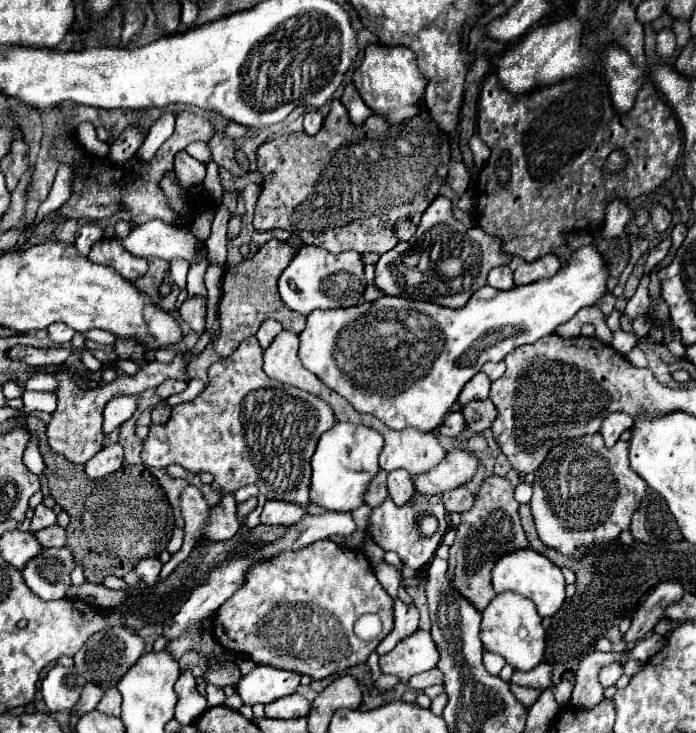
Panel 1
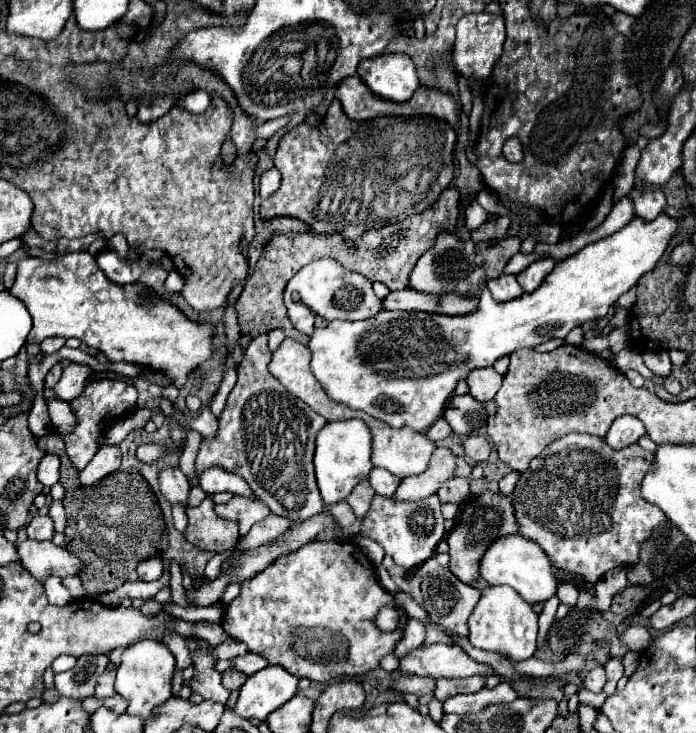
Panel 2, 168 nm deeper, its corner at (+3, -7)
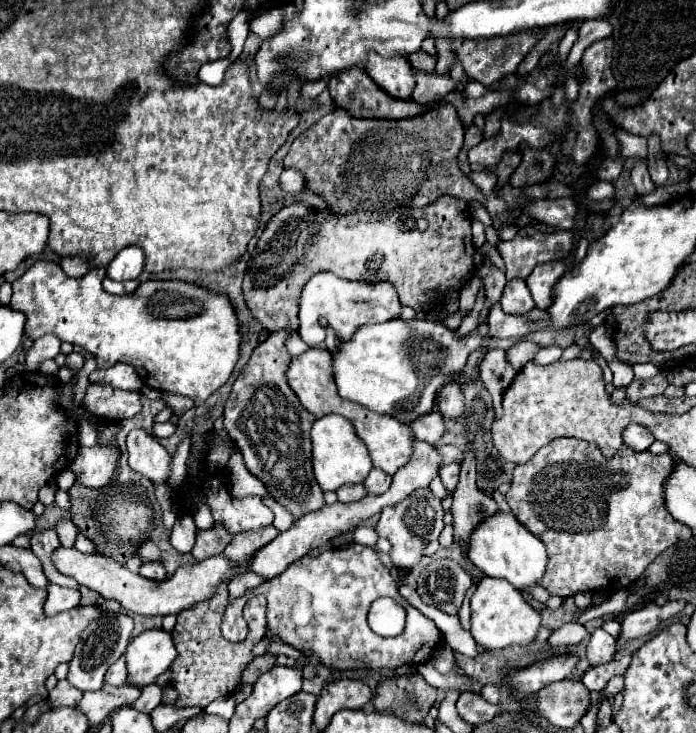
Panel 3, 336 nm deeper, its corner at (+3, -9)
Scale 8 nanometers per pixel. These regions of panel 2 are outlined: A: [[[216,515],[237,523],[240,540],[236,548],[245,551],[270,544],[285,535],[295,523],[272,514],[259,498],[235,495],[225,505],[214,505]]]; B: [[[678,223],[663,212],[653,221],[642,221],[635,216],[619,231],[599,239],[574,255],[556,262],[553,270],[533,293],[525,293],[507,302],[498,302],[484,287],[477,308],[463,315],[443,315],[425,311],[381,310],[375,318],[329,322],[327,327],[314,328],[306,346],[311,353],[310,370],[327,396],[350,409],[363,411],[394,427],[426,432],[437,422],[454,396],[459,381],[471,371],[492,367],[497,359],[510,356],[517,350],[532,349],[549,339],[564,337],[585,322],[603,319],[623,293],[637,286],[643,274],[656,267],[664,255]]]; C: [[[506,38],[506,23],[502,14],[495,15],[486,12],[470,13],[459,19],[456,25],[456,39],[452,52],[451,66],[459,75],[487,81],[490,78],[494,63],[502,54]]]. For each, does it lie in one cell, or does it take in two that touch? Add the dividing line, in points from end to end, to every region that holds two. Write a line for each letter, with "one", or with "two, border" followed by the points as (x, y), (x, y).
A: two, border (272, 514), (261, 518), (240, 537)
B: one
C: one

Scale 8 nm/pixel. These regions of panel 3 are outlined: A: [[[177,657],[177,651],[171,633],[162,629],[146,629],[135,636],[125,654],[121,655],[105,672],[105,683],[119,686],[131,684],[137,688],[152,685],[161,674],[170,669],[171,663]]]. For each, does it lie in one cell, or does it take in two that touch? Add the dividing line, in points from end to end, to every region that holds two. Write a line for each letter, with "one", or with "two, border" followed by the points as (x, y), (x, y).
A: two, border (124, 655), (127, 669), (128, 683)

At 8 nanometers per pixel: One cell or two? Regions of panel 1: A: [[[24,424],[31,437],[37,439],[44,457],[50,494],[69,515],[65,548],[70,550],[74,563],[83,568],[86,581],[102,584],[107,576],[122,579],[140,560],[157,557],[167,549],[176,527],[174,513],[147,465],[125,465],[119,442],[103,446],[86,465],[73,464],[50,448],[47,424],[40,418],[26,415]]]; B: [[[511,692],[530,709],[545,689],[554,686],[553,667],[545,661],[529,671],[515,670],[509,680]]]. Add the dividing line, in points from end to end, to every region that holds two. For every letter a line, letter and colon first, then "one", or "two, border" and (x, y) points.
A: two, border (123, 463), (112, 473), (97, 479), (91, 479), (84, 472), (85, 465)
B: two, border (510, 683), (523, 687), (541, 687), (544, 689)

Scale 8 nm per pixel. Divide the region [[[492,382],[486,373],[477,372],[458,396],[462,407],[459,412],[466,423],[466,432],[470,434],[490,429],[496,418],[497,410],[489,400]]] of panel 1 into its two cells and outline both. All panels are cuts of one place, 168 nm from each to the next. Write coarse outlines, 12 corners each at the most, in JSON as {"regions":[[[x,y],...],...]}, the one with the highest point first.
{"regions":[[[484,372],[466,383],[458,403],[489,398],[492,380]],[[489,398],[461,405],[466,432],[492,427],[497,410]]]}

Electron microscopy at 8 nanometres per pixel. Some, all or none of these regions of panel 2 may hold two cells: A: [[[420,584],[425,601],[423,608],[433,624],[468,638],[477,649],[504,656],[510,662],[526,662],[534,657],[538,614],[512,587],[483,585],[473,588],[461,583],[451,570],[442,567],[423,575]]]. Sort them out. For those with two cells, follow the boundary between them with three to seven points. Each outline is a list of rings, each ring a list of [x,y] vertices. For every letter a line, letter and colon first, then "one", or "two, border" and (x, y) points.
A: two, border (481, 587), (480, 596), (467, 619), (468, 638)

